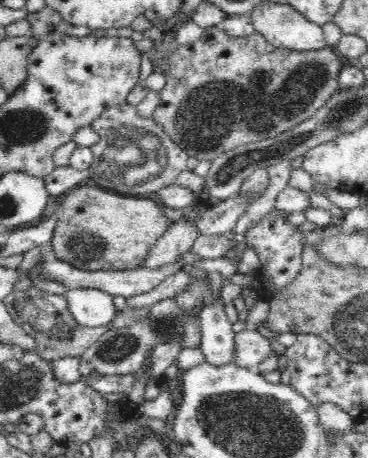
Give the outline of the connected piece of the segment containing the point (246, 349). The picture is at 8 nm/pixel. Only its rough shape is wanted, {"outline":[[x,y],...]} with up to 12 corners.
{"outline":[[255,330],[234,335],[235,365],[257,369],[273,355]]}

